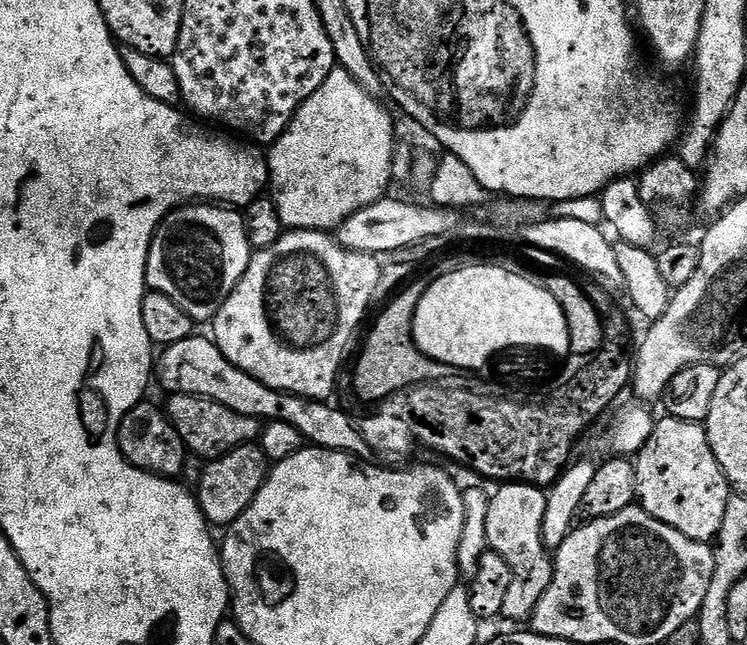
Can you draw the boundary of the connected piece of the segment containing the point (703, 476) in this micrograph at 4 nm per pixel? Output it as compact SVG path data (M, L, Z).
M665 415L664 420L657 419L655 428L645 446L635 457L636 466L636 499L639 507L646 514L658 518L658 522L666 522L674 530L686 534L691 540L712 542L722 530L722 522L726 518L726 506L730 499L730 485L718 458L714 458L714 450L710 450L708 429L704 424L695 424Z

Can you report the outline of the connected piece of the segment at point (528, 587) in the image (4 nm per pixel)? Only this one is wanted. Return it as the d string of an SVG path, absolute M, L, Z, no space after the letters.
M504 482L497 488L500 489L491 493L486 510L486 538L488 548L506 558L512 575L500 616L527 621L552 581L554 560L542 538L542 518L546 514L548 497L543 487L534 484Z

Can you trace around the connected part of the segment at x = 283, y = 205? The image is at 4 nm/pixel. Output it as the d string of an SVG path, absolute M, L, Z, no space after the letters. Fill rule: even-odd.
M339 66L333 68L331 74L326 78L326 82L322 82L322 86L318 90L314 90L314 94L310 94L310 98L306 98L306 102L302 102L302 106L288 123L288 128L277 138L275 144L271 145L266 156L270 181L270 199L275 202L278 218L282 218L285 229L297 228L298 230L331 233L339 228L342 222L346 222L346 218L350 218L350 214L358 214L358 210L370 206L376 200L385 199L387 192L384 191L387 190L388 184L390 185L394 143L392 144L392 120L388 117L387 110L379 104L380 102L377 97L369 94L362 86L358 86L358 82L354 82L354 78L350 78L350 74L346 74L346 70Z

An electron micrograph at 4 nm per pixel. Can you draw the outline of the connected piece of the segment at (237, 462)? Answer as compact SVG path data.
M255 443L243 444L241 448L230 450L224 456L219 456L217 460L209 460L203 465L204 473L200 476L200 485L194 488L196 501L200 503L200 509L204 512L204 517L208 520L209 525L227 526L233 524L237 518L244 513L250 506L250 502L254 502L254 498L258 494L258 490L262 490L264 479L268 477L270 471L270 462L266 458L266 454Z

